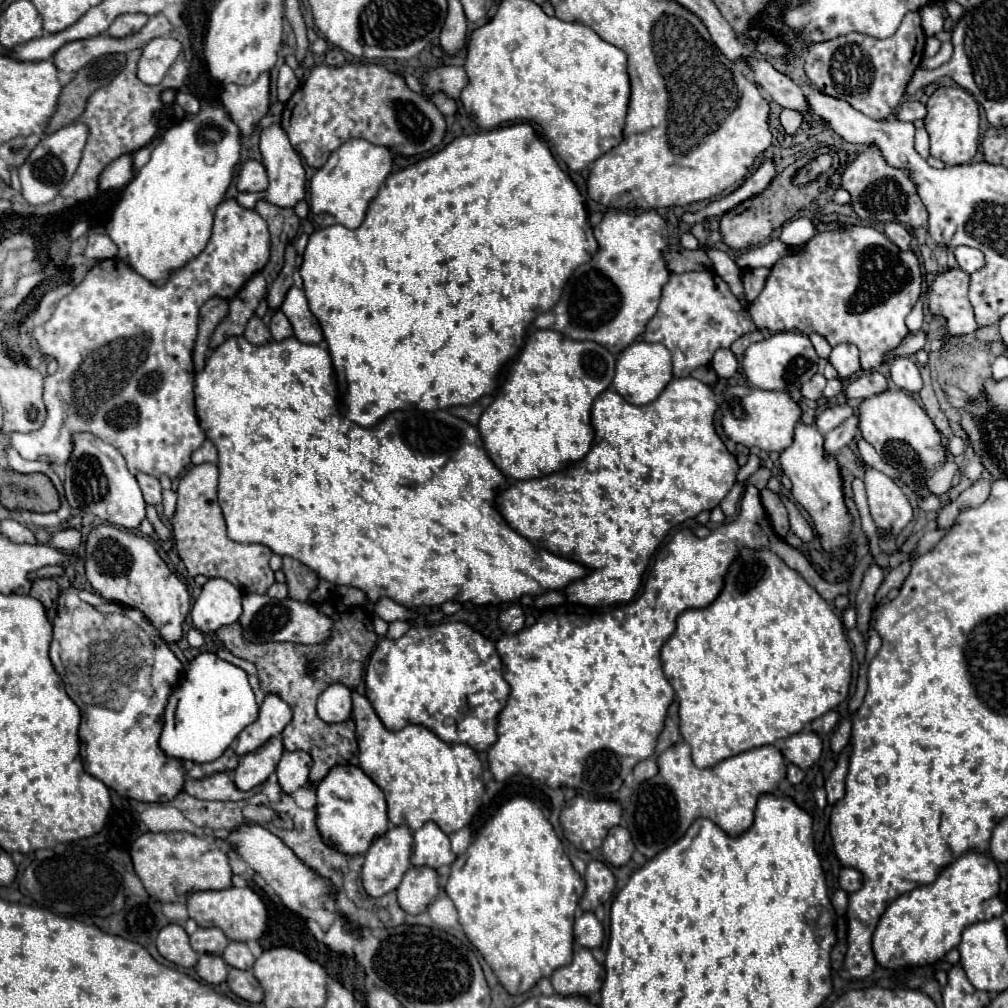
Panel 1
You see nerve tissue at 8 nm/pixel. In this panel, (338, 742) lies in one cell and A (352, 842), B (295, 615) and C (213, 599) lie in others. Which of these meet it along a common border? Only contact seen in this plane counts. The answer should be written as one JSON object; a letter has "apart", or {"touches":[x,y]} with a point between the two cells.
{"A":{"touches":[329,771]},"B":{"touches":[288,641]},"C":{"touches":[224,625]}}

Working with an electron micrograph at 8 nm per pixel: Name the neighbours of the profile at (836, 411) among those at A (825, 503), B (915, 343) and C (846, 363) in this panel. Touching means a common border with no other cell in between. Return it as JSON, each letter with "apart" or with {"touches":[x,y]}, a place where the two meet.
{"A":{"touches":[818,431]},"B":"apart","C":"apart"}

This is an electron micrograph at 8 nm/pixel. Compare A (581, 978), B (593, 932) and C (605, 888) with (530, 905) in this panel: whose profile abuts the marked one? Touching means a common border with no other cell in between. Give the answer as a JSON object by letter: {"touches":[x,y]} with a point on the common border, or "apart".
{"A":{"touches":[562,966]},"B":{"touches":[572,927]},"C":{"touches":[583,892]}}

